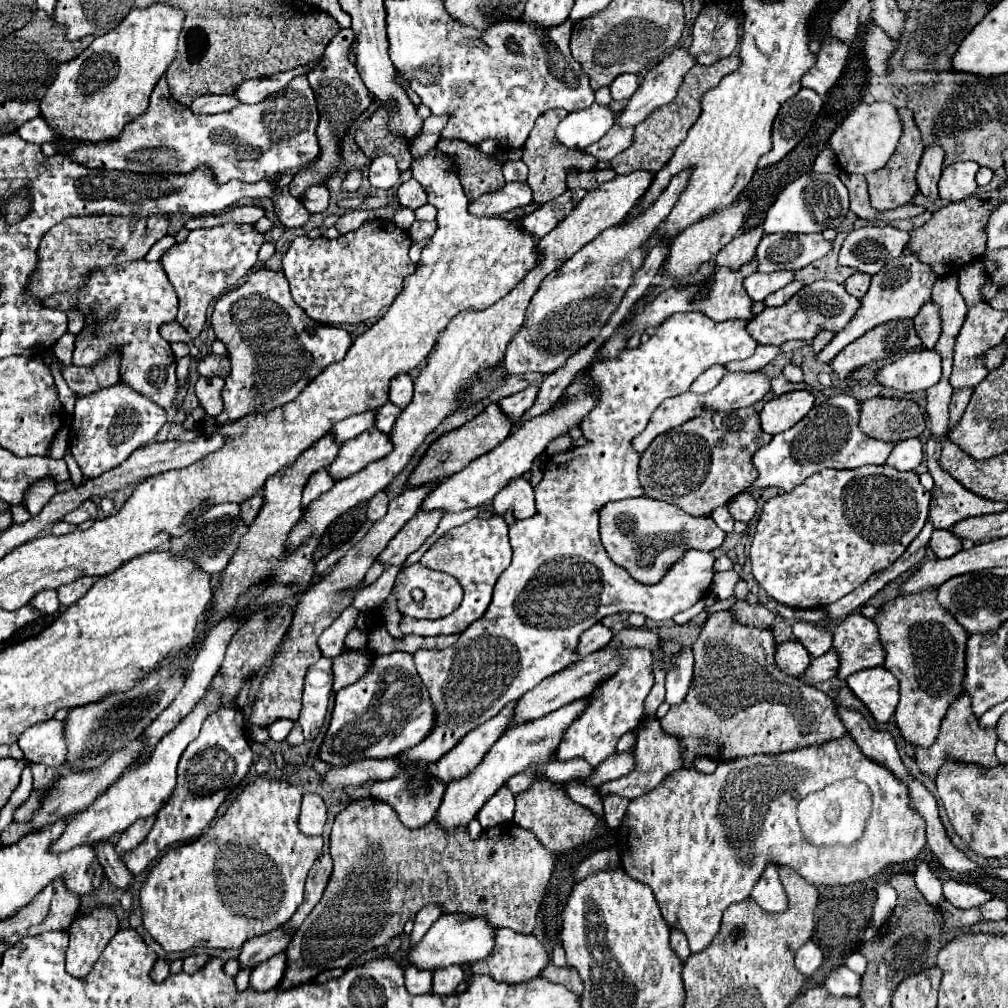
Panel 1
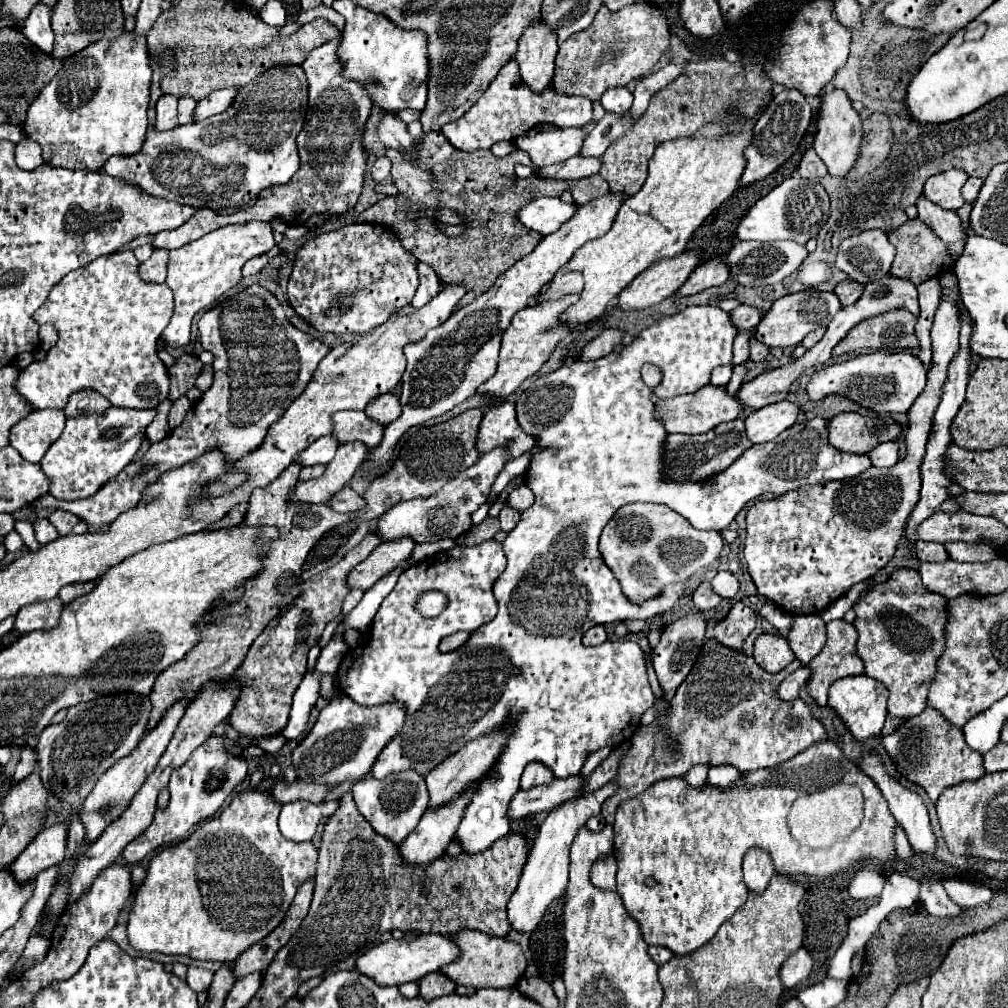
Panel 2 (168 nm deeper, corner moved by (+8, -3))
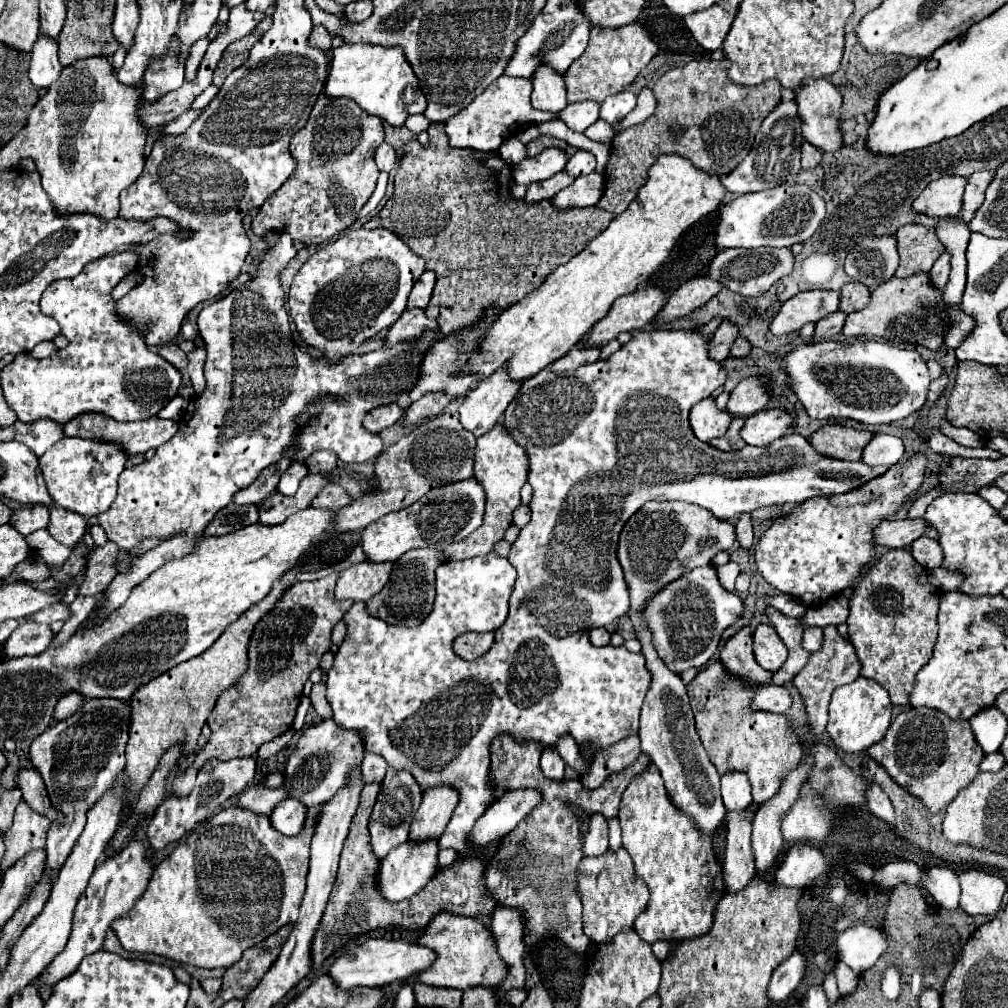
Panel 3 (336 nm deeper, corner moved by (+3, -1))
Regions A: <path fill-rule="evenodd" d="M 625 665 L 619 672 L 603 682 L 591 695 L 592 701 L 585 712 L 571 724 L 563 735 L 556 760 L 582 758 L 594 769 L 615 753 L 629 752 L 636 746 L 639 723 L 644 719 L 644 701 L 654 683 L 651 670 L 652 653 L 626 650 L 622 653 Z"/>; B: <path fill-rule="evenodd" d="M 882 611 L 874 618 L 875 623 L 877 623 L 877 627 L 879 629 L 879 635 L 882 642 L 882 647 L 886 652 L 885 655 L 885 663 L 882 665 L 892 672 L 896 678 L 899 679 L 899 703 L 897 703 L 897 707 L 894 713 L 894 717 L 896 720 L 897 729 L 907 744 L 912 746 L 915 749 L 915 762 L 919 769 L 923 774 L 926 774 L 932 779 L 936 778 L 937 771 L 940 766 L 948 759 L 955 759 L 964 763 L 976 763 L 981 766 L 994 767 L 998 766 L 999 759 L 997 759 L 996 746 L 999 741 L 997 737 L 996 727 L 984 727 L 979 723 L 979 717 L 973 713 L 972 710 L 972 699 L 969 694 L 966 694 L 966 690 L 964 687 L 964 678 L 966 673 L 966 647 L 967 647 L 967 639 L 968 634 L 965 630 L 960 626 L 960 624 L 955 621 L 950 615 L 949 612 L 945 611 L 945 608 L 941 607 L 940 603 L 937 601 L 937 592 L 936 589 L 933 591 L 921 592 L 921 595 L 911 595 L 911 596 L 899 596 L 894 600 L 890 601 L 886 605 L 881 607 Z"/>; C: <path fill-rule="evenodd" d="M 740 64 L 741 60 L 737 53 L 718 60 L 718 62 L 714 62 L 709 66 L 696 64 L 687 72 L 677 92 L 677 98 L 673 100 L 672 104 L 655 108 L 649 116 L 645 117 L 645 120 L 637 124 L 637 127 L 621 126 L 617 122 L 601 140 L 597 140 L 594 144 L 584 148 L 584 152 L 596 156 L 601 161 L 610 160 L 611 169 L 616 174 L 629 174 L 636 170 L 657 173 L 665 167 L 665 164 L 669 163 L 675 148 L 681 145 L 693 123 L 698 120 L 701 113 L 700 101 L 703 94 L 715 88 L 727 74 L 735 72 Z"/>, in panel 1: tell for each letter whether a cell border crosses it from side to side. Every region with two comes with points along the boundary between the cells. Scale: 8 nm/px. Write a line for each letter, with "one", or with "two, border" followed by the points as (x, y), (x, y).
A: two, border (637, 729), (631, 728), (617, 741), (616, 752)
B: two, border (965, 693), (962, 693), (948, 708), (940, 721), (940, 727), (932, 745), (915, 749)
C: two, border (634, 127), (632, 144), (610, 160)

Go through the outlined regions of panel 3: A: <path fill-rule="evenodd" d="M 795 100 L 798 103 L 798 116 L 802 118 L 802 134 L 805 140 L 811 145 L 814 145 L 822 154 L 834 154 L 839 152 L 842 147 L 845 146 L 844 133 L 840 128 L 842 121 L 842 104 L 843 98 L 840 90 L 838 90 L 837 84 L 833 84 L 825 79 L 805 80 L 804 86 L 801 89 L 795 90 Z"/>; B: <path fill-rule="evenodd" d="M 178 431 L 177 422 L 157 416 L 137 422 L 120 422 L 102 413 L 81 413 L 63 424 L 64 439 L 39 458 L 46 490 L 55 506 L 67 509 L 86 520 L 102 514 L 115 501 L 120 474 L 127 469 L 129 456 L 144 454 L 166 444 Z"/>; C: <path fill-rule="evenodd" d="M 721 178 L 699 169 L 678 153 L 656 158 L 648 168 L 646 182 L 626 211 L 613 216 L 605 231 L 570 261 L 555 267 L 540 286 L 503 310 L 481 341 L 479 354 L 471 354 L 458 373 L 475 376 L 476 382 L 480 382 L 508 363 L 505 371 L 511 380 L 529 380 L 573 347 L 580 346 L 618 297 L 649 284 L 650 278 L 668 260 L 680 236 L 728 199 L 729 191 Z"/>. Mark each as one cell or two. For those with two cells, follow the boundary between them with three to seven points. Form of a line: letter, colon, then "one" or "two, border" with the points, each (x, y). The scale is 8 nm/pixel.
A: one
B: two, border (65, 436), (79, 435), (93, 439), (113, 440), (122, 445), (128, 456)
C: one

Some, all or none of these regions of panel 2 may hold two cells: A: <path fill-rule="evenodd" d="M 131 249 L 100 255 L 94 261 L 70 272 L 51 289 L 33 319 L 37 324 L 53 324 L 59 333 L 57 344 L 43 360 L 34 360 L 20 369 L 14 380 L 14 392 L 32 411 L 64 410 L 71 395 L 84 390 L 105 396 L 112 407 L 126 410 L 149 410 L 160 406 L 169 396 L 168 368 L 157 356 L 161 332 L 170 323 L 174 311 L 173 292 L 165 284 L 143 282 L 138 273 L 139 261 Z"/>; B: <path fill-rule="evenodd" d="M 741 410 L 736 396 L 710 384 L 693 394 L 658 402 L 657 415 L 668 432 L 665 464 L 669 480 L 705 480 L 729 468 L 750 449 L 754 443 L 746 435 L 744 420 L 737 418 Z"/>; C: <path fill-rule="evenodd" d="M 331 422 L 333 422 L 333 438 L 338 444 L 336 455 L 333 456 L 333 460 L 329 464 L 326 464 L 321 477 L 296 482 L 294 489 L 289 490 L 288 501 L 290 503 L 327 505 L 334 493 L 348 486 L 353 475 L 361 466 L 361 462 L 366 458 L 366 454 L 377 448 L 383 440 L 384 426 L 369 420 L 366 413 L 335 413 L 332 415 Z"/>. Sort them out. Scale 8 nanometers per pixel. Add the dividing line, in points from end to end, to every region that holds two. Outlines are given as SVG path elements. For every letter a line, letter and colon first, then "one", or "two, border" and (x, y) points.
A: one
B: two, border (737, 419), (733, 418), (725, 421), (713, 429), (699, 434), (668, 434)
C: two, border (338, 446), (344, 445), (347, 442), (358, 441), (367, 452)

